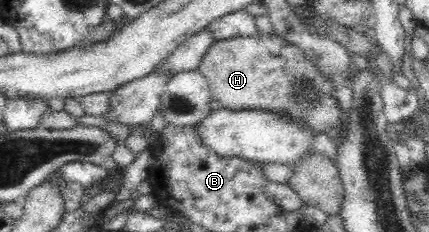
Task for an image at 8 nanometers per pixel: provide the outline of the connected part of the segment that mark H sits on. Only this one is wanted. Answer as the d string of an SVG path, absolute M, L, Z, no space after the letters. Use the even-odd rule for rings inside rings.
M278 35L216 40L197 70L206 78L212 92L211 99L219 107L285 113L307 123L318 133L344 123L342 110L332 97L336 91L334 84L318 72L316 64L312 64L300 48Z

